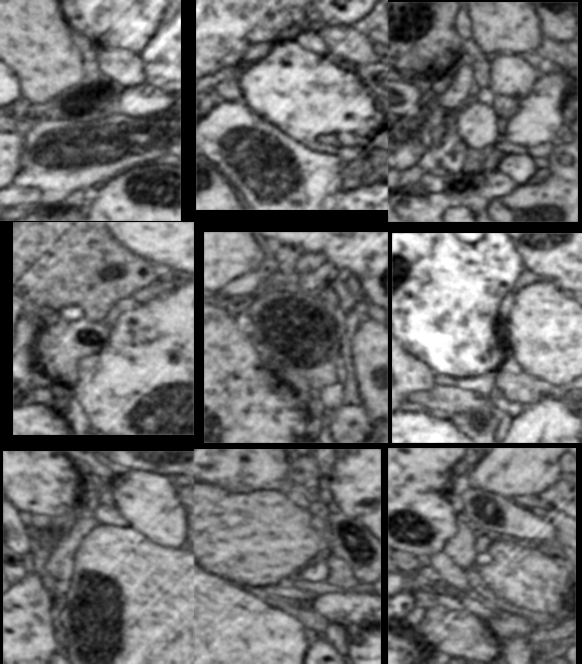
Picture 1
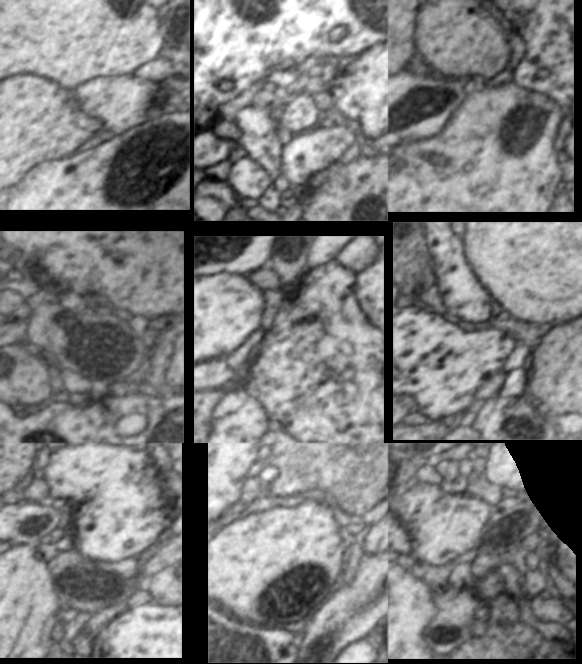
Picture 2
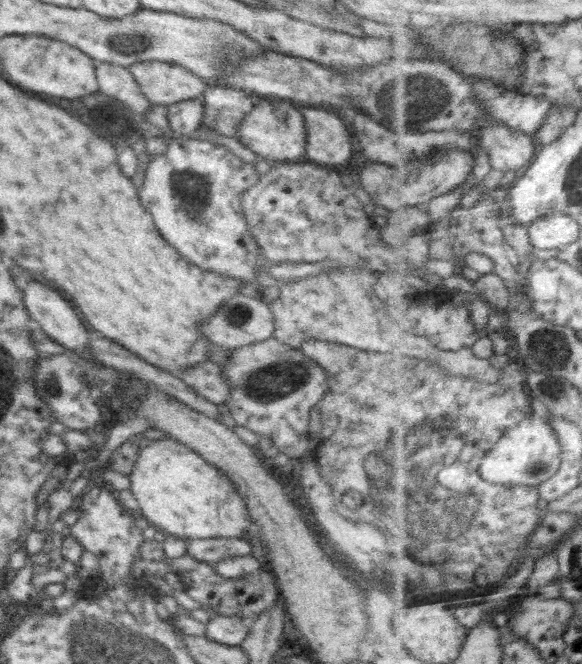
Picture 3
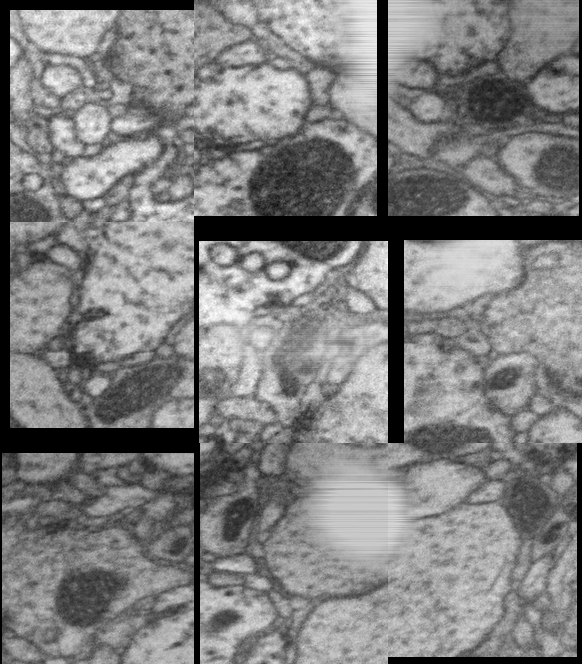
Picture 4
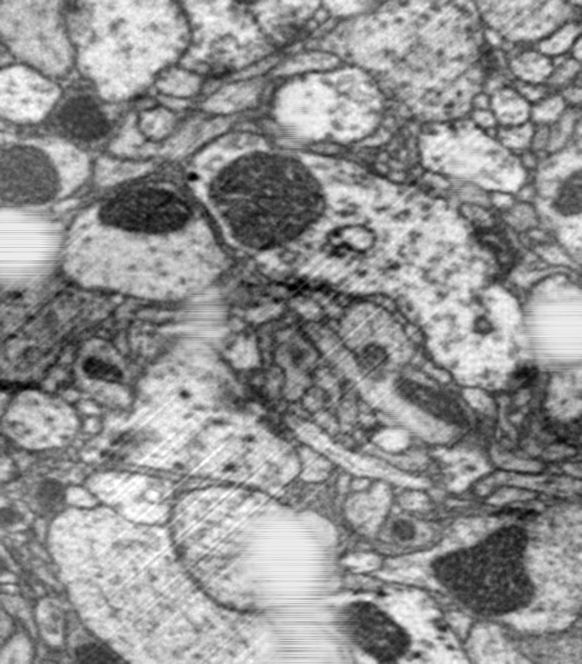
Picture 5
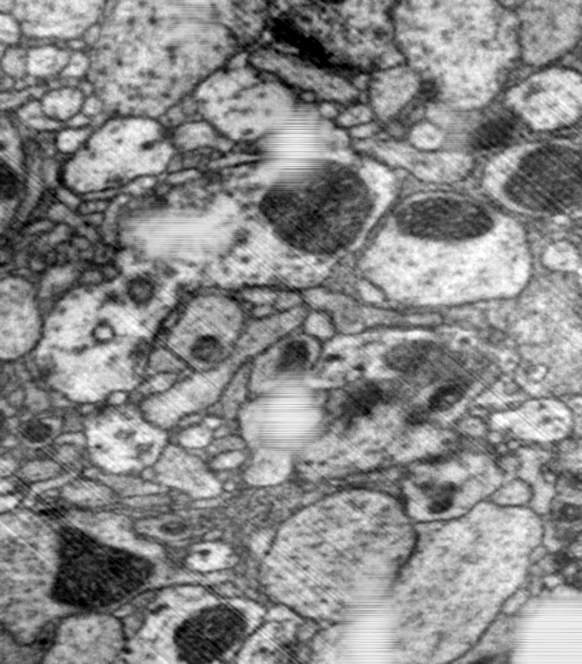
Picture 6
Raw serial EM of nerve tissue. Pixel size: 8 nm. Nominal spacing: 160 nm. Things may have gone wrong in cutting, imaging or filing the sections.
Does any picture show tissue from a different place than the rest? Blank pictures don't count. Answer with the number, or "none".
3

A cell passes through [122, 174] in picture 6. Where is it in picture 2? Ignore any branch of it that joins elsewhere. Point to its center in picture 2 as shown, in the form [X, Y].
[205, 150]

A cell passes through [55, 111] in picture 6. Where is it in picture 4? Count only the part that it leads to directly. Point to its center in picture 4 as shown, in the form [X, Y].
[92, 124]

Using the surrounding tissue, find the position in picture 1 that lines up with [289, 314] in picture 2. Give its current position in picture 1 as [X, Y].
[240, 52]

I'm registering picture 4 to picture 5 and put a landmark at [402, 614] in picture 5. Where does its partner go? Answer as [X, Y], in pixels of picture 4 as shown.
[180, 623]

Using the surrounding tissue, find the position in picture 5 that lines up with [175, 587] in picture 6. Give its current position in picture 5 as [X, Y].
[406, 587]

